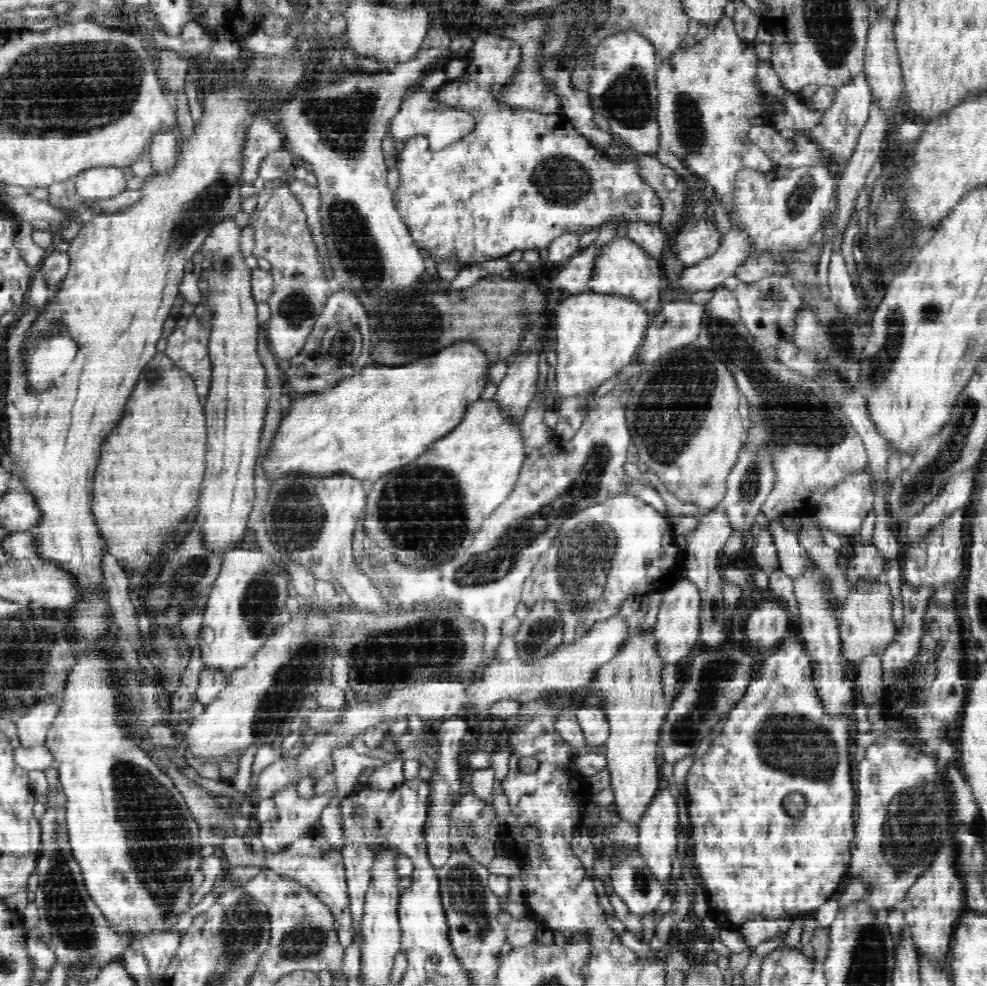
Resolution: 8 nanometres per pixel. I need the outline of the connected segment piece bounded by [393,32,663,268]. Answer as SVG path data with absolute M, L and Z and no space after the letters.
M482 32L474 41L472 48L472 62L465 70L464 74L457 75L450 82L442 85L435 91L436 99L440 103L449 106L450 108L459 109L470 113L471 118L474 118L474 128L470 133L467 133L462 139L447 145L442 151L432 151L429 144L429 139L423 134L416 134L409 140L399 145L399 154L396 162L396 170L400 173L400 182L398 188L393 191L394 205L397 206L398 214L408 226L409 233L421 250L421 253L428 252L430 258L440 264L446 258L457 260L463 267L472 264L482 264L486 260L496 260L503 256L514 252L514 250L535 250L540 251L542 248L547 248L557 236L564 235L565 232L572 232L575 235L584 234L588 228L594 226L604 226L606 222L622 222L622 220L630 220L630 223L646 223L660 222L663 214L660 199L654 189L646 184L645 178L640 176L640 163L636 164L634 160L626 160L626 162L612 162L608 160L606 155L596 148L592 147L585 136L582 136L573 127L564 114L559 113L542 113L534 112L533 109L522 109L516 107L508 107L503 104L498 104L494 98L490 96L490 76L514 76L515 69L518 68L519 60L522 60L522 47L512 39L508 39L501 35Z

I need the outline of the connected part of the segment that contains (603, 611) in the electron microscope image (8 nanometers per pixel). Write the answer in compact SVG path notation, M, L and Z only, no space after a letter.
M620 493L604 500L604 502L593 504L588 508L582 509L565 520L550 548L540 556L530 576L528 576L526 582L524 582L521 592L522 603L529 608L533 607L538 601L550 601L554 603L554 606L558 607L558 615L562 615L564 623L563 643L573 644L576 640L582 639L582 636L586 636L586 634L592 630L594 624L601 623L604 620L610 619L610 617L614 617L619 611L619 604L622 604L624 599L631 596L643 596L652 591L664 593L676 580L676 572L681 568L681 558L681 552L676 547L675 537L672 533L672 526L670 523L666 522L666 518L664 518L662 514L656 512L654 507L644 503L638 497L632 496L630 493Z

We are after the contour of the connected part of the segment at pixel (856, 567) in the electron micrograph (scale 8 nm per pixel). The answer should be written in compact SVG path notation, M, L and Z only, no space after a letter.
M855 544L857 547L856 554L852 558L852 568L848 570L850 582L858 582L858 578L863 578L867 582L876 582L884 579L884 558L878 550L878 547L870 544Z

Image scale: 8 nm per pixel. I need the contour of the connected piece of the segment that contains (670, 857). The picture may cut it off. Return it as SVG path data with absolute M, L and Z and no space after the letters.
M663 784L653 802L647 808L644 816L638 821L639 840L636 850L642 855L644 862L658 883L670 890L669 882L672 874L672 864L676 860L676 844L678 844L678 805L667 784Z

